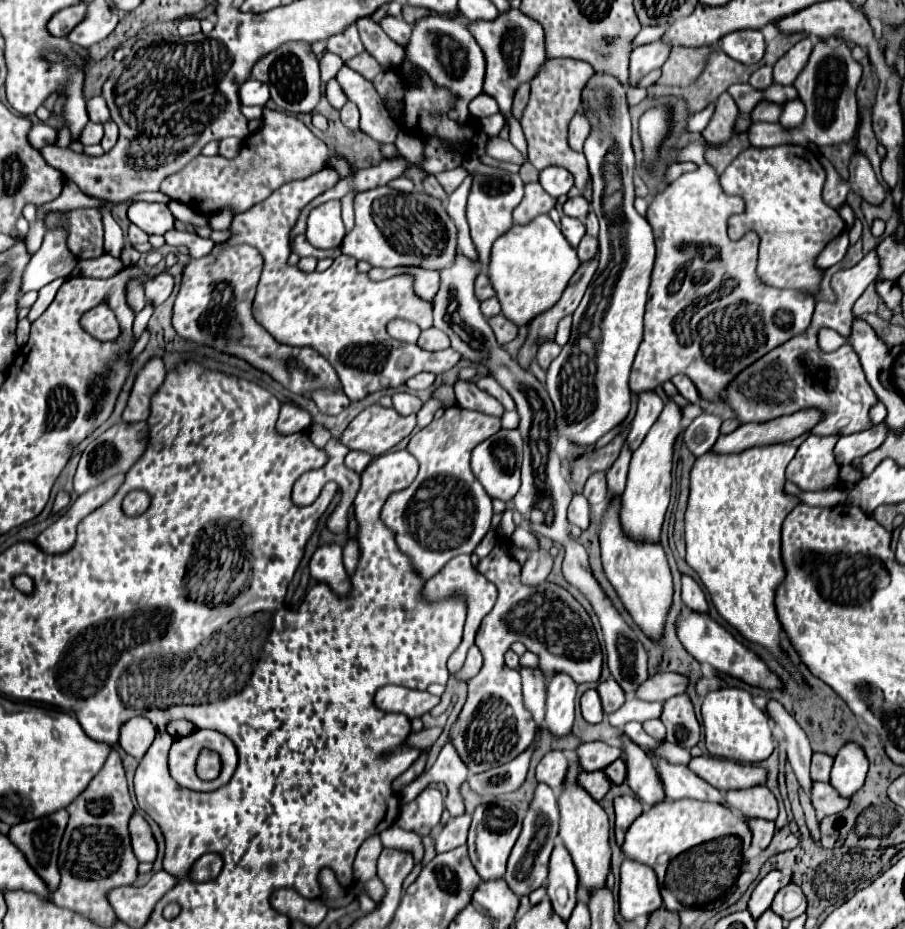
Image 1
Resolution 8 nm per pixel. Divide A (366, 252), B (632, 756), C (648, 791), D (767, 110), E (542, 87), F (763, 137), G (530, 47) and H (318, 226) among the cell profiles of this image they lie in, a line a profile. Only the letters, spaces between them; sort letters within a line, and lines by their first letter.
A
B C
D
E
F
G
H

